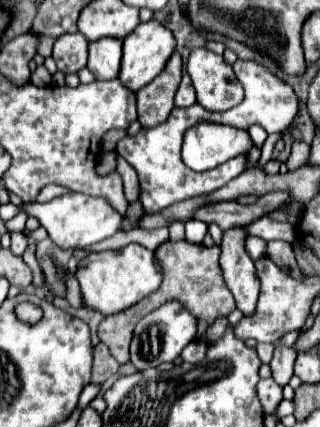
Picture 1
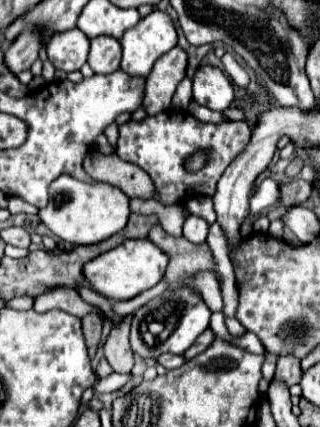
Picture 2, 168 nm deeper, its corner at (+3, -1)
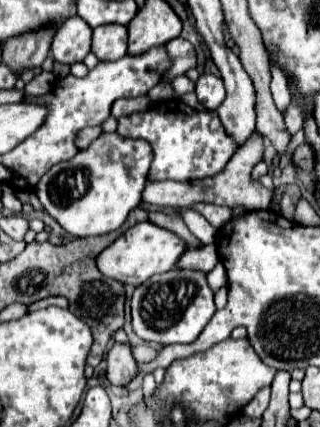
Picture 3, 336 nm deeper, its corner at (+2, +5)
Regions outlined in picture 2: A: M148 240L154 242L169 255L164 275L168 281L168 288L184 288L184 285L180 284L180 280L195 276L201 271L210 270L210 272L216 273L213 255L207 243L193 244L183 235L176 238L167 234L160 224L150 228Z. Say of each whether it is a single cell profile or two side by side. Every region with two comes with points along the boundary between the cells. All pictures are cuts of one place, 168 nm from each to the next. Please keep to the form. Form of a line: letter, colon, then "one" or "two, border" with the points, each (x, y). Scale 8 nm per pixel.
A: one

